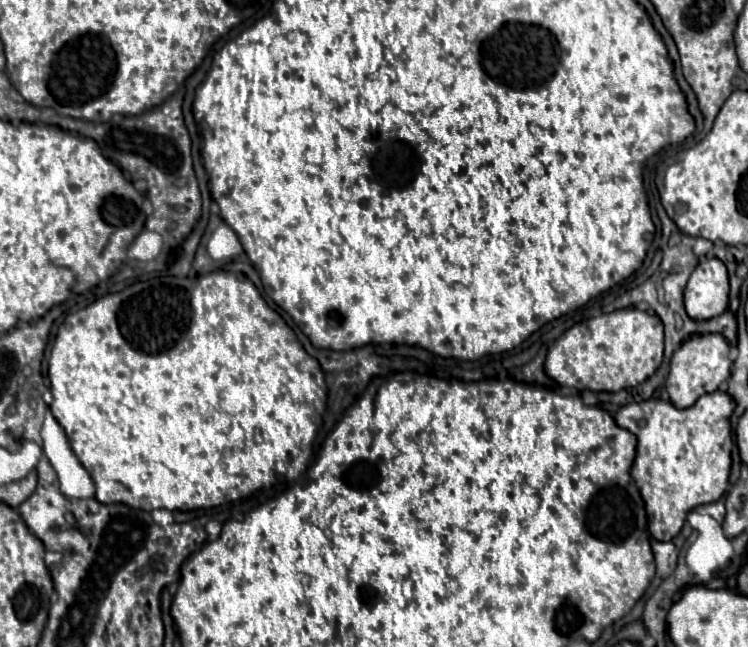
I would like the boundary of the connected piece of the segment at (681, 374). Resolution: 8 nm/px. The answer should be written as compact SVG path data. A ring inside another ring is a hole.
M708 333L690 337L680 345L680 349L672 355L670 361L670 373L666 379L666 391L670 395L670 403L678 409L688 409L704 393L718 391L722 383L730 377L730 367L732 367L730 347L722 335Z

